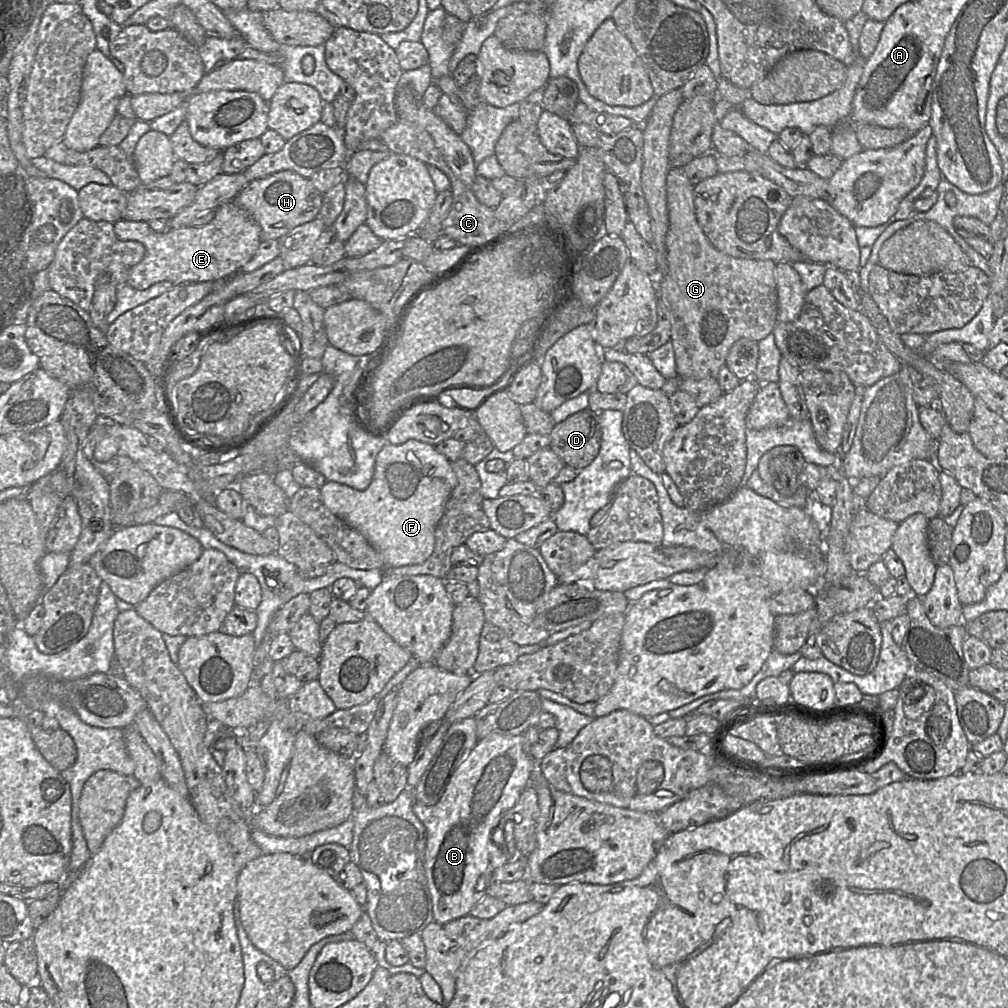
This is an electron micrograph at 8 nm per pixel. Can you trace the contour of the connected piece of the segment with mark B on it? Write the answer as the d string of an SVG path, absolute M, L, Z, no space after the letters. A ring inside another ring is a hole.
M490 735L473 747L469 755L454 772L443 796L434 806L425 806L416 801L413 806L415 815L427 831L425 853L425 872L432 899L433 918L440 924L466 916L471 909L487 896L487 889L494 883L492 873L510 861L502 856L502 847L492 841L492 834L502 829L504 846L507 847L504 830L505 814L519 800L522 791L529 785L530 775L535 762L523 749L524 737Z

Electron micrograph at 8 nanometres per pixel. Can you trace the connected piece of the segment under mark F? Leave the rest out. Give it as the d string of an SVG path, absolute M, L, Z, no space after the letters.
M411 439L401 445L386 443L376 457L374 475L367 489L358 491L326 481L320 493L327 509L362 534L379 554L386 568L396 568L421 564L431 556L435 545L435 529L456 485L457 477L447 457L439 453L435 446Z

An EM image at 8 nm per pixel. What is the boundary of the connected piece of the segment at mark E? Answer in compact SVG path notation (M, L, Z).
M232 201L218 206L214 219L202 227L189 225L157 232L148 222L119 219L114 223L114 232L121 241L137 241L145 247L145 256L129 270L126 281L137 290L145 290L161 281L180 285L231 278L241 272L261 242L260 226Z

